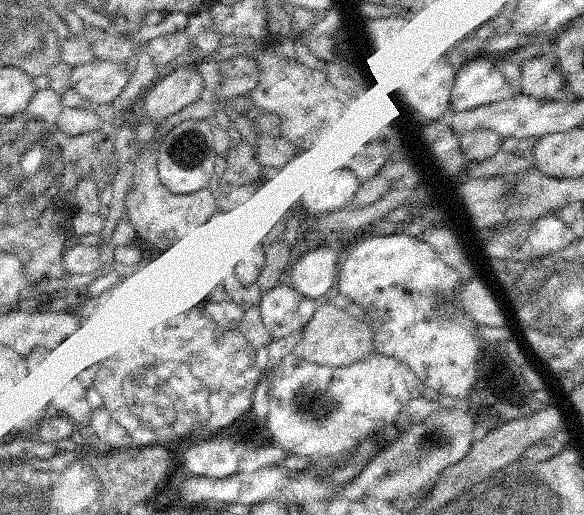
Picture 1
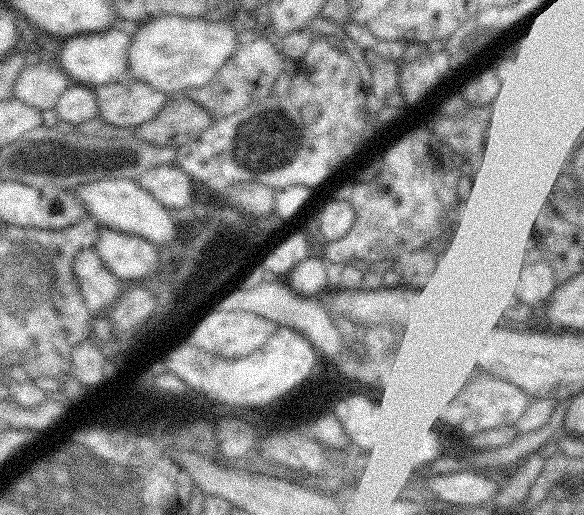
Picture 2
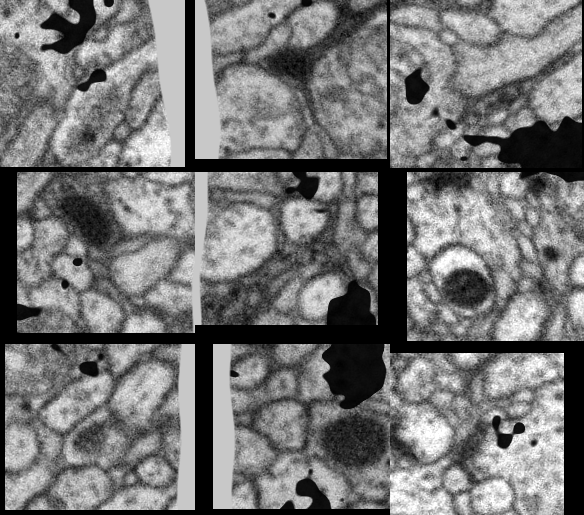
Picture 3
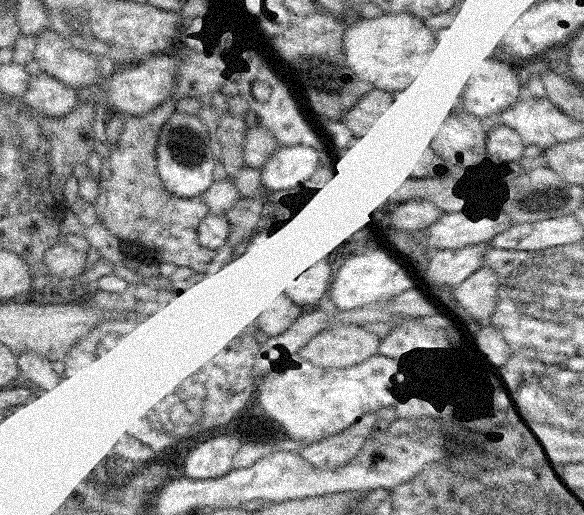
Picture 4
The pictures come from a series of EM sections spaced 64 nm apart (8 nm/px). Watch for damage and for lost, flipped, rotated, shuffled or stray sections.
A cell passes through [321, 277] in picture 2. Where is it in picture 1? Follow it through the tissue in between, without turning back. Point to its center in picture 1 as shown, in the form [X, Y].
[282, 312]

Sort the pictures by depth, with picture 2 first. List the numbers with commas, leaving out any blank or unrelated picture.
2, 4, 3, 1

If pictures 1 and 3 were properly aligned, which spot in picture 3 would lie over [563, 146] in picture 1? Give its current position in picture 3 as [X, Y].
[85, 498]

